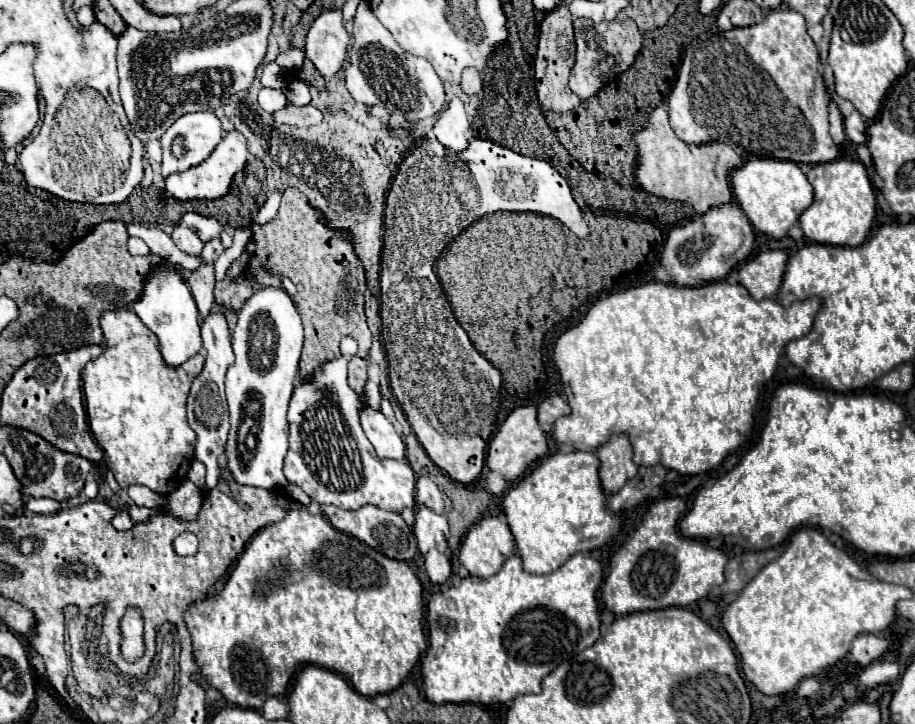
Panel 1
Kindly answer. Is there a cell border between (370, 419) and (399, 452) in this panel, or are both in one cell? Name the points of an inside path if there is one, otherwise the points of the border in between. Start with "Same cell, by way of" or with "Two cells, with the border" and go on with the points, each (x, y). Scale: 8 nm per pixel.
Same cell, by way of (397, 448)

